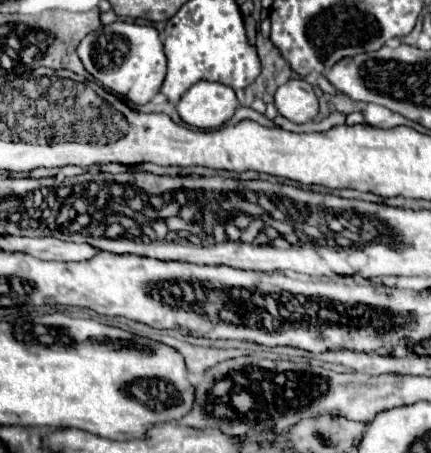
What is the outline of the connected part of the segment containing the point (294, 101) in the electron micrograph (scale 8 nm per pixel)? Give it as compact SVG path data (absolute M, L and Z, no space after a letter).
M294 78L276 90L278 112L292 122L308 122L318 114L318 98L304 78Z

